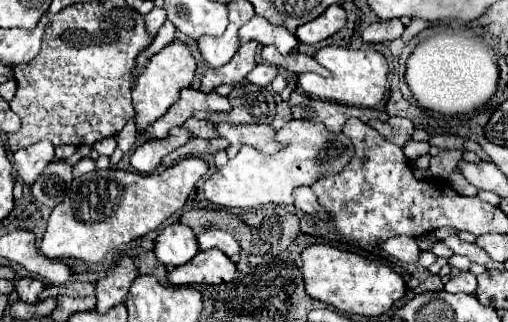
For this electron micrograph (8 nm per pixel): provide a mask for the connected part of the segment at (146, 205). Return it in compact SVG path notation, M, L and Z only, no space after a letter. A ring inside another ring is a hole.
M190 157L154 173L104 169L76 177L72 181L74 199L64 197L64 201L52 209L40 251L50 259L100 263L110 249L154 231L172 213L176 213L206 171L208 165L202 159Z

